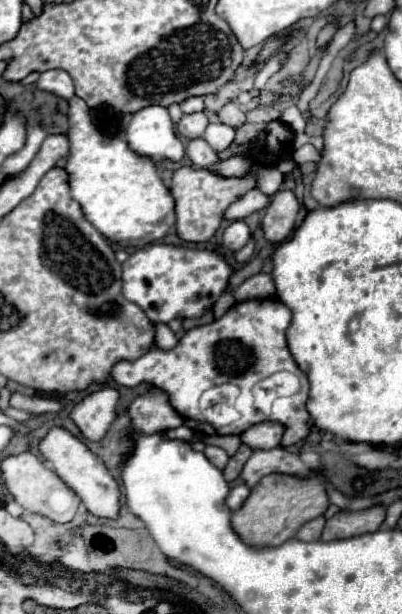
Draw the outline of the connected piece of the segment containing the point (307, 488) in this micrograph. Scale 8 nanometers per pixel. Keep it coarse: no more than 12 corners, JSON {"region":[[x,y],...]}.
{"region":[[271,473],[231,513],[249,547],[279,547],[325,513],[321,477]]}

